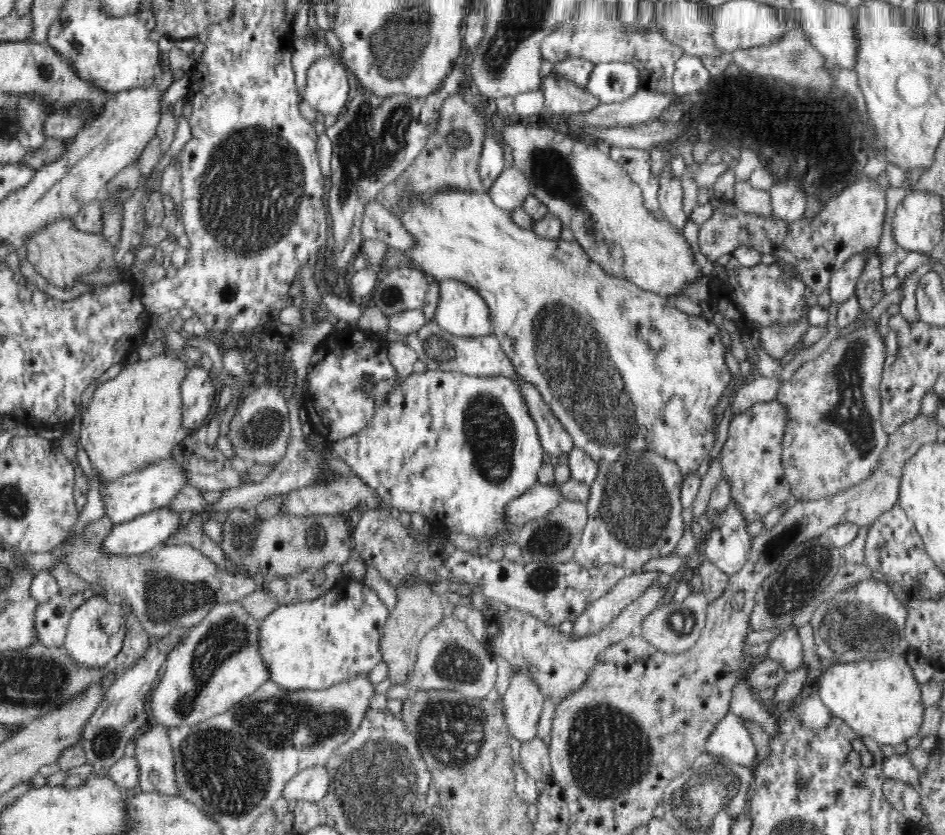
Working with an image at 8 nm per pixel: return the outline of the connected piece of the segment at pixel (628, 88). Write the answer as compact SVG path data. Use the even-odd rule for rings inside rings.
M598 63L585 90L604 104L622 102L640 90L638 69L630 63Z

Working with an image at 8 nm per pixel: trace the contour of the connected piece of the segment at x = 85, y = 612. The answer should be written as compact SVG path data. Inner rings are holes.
M98 597L86 600L72 612L68 624L64 648L69 657L86 668L104 668L106 664L111 664L123 648L125 617L122 607L116 603L111 604Z

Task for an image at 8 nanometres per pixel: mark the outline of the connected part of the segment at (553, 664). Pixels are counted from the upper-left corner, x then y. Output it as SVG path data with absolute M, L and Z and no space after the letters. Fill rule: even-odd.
M651 585L640 595L640 598L628 604L618 616L615 616L601 632L585 637L562 633L556 625L544 624L530 613L508 609L502 617L498 616L500 630L489 639L490 655L507 660L513 672L524 668L529 670L533 683L542 694L545 697L549 696L557 704L585 684L598 656L620 640L638 632L644 616L661 604L666 589L668 587L662 589Z

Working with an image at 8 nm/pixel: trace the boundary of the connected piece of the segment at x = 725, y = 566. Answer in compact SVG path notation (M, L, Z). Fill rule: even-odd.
M730 502L726 509L711 514L710 528L704 535L704 558L712 561L725 574L736 574L746 564L751 551L752 538L746 531L747 525L748 522L742 517L742 511L734 502Z

